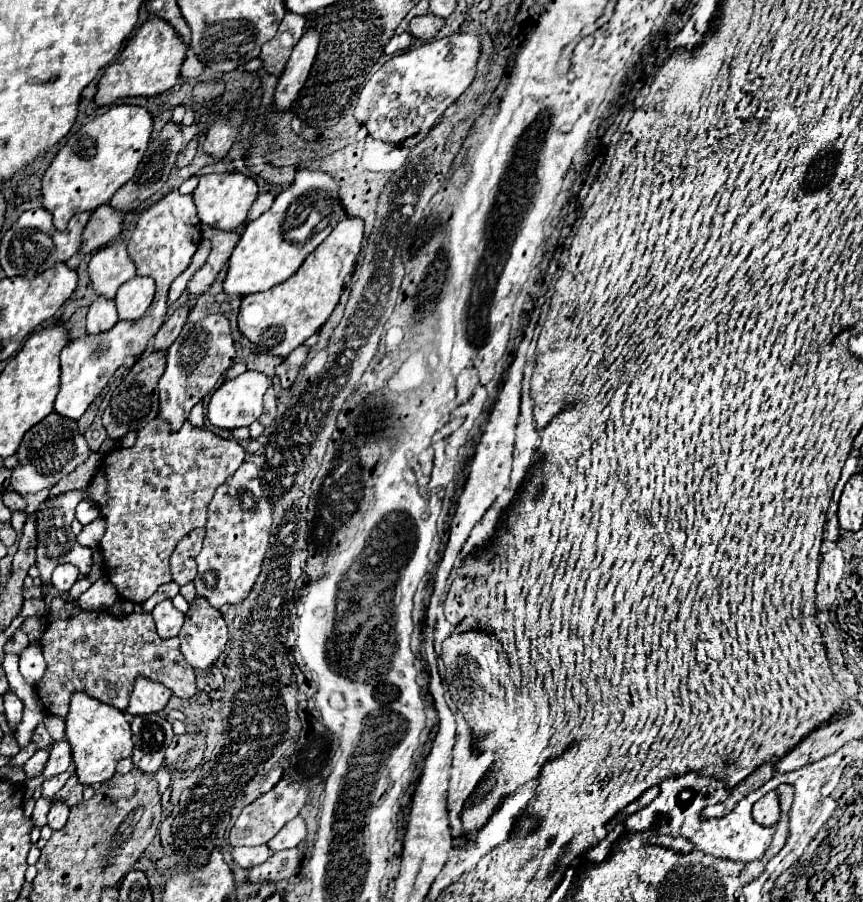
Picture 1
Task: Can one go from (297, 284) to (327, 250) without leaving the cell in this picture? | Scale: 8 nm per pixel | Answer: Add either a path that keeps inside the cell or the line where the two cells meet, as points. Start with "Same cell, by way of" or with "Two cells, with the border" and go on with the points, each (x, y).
Same cell, by way of (317, 271)

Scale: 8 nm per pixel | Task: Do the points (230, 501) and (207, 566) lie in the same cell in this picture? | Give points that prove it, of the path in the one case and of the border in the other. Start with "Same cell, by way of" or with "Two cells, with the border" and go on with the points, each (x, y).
Same cell, by way of (217, 534), (203, 561)

